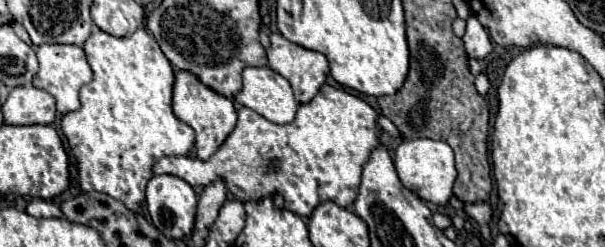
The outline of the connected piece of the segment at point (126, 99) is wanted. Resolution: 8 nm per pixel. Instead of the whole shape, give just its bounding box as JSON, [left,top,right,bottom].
[62,26,194,214]

